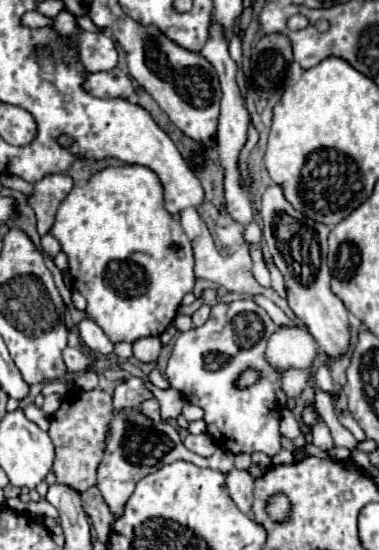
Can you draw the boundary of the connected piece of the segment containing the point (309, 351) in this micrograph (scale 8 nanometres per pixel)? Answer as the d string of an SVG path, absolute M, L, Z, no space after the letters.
M280 326L268 338L266 346L266 360L280 372L290 368L308 370L312 368L316 354L316 342L302 326Z

